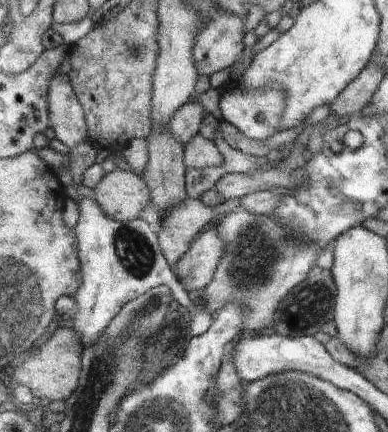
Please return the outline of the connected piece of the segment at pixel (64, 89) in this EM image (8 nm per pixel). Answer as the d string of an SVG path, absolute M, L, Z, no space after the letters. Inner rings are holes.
M56 74L49 84L49 111L52 131L69 151L88 139L85 116L73 93L71 75Z

